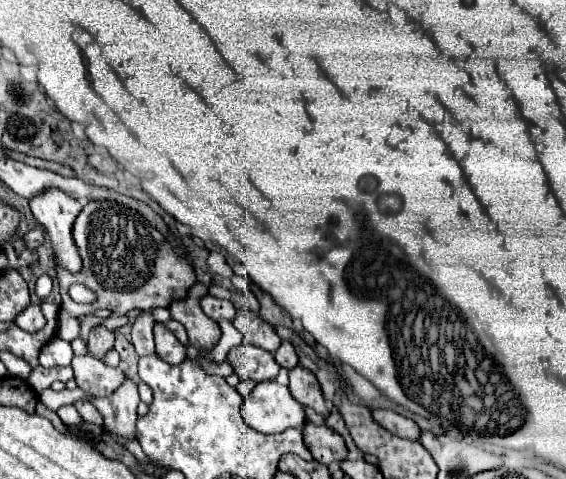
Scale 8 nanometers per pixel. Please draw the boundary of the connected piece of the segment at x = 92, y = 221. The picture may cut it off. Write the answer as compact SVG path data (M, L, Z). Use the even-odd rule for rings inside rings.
M88 202L74 222L74 242L82 254L82 274L70 274L58 268L60 288L64 288L62 308L74 318L90 314L98 308L108 308L122 316L132 310L150 310L158 306L168 308L172 300L186 298L188 288L196 284L196 272L188 258L176 254L172 244L136 210L118 202ZM72 284L84 284L90 288L96 294L96 302L74 302L68 294Z

